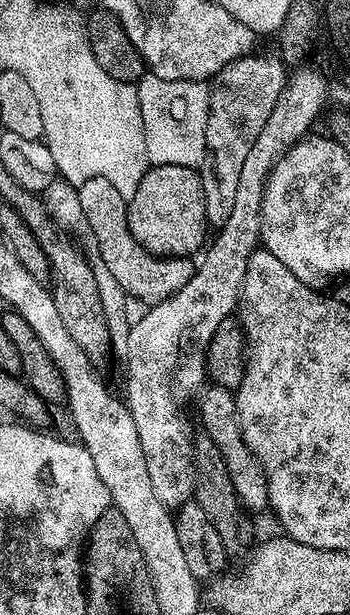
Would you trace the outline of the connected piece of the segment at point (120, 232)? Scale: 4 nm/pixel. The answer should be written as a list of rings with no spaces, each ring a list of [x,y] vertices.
[[[93,176],[77,185],[81,209],[86,215],[89,235],[94,235],[98,247],[96,256],[108,266],[109,273],[116,278],[127,297],[146,300],[147,305],[159,304],[176,294],[192,278],[196,264],[184,256],[156,256],[130,233],[126,209],[128,202],[120,198],[116,186],[103,176]]]

